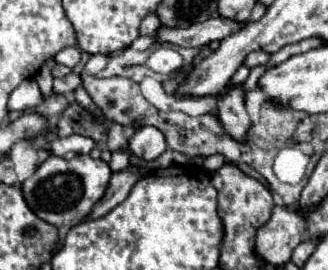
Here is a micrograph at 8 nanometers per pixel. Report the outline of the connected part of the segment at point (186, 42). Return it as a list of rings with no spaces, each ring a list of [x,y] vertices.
[[[208,19],[202,23],[192,23],[190,27],[160,27],[156,31],[158,43],[174,43],[178,47],[204,47],[212,41],[222,41],[224,37],[238,31],[242,23],[232,19]]]

